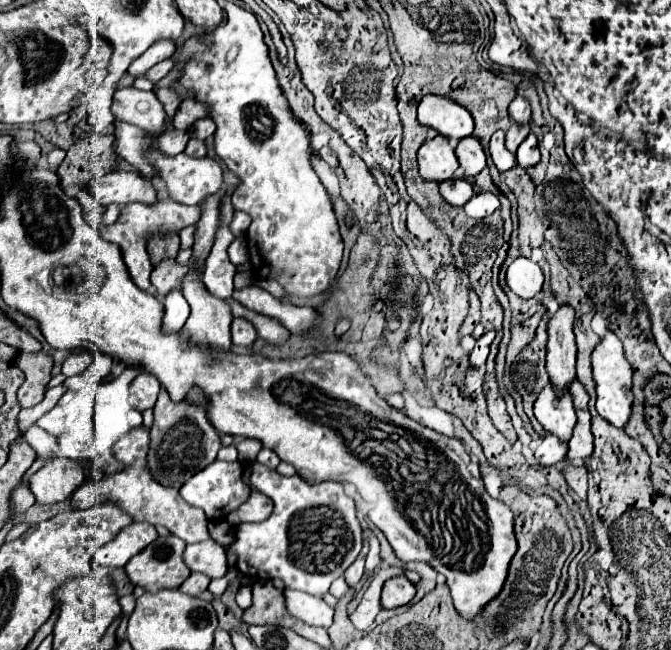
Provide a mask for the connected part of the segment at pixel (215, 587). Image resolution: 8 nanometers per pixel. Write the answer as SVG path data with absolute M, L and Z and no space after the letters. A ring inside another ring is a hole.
M232 569L226 577L222 577L222 579L212 579L212 583L208 585L208 591L210 591L214 597L220 597L232 579L238 579L238 571L234 571L234 569Z

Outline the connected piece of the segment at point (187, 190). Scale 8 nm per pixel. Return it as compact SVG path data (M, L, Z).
M152 153L152 159L154 165L158 165L168 195L178 203L198 205L224 185L222 167L210 157L194 159L186 153L164 157L162 153Z

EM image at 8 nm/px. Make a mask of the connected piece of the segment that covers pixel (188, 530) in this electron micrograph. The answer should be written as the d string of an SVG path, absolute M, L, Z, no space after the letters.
M144 427L132 429L126 437L120 439L120 443L114 445L114 455L118 461L124 463L124 471L118 471L114 475L108 475L102 483L94 483L86 479L78 491L72 495L72 507L74 509L88 509L96 503L100 495L106 499L118 503L134 521L146 521L152 525L164 525L172 535L184 539L186 543L198 543L206 539L206 515L202 509L188 505L182 501L180 493L172 487L162 487L156 483L146 467L146 453L150 445L150 435Z

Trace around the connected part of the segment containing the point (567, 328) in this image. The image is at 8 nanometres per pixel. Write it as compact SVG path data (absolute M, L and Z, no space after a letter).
M560 307L548 321L548 355L546 369L556 393L570 387L576 377L576 341L574 341L574 309Z

